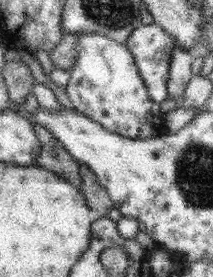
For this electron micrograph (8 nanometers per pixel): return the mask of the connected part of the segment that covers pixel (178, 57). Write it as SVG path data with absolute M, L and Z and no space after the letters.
M176 47L170 53L166 80L167 97L176 99L180 105L187 81L191 78L190 65L195 58Z

